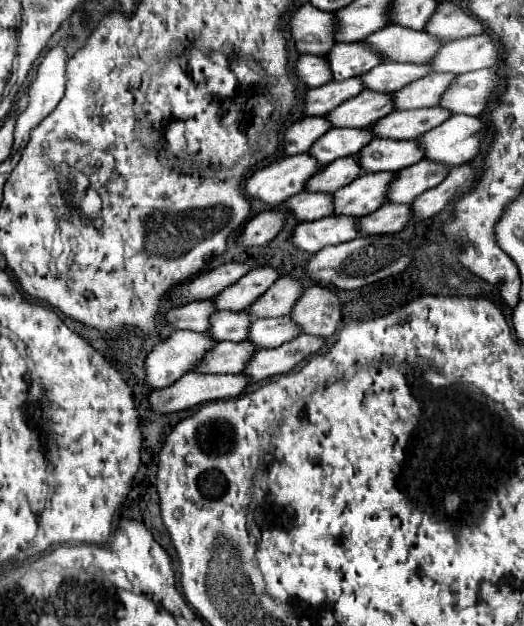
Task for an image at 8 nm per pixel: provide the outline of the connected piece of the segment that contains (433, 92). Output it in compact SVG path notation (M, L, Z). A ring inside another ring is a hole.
M430 73L404 89L394 93L396 109L422 109L422 107L436 107L438 97L446 91L446 85L454 81L452 73Z

